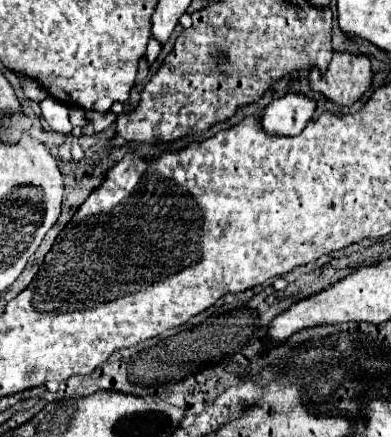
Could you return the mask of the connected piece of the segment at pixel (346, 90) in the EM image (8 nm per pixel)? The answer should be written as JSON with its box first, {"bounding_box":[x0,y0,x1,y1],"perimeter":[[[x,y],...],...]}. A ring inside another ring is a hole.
{"bounding_box":[310,53,372,105],"perimeter":[[[334,53],[328,69],[320,73],[318,69],[310,71],[310,87],[316,93],[322,93],[326,99],[334,101],[336,105],[352,105],[364,97],[372,83],[372,63],[366,55],[350,55],[350,53]]]}

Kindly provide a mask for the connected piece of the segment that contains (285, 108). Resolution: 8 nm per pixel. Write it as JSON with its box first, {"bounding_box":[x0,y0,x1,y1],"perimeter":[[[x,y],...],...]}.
{"bounding_box":[262,93,314,137],"perimeter":[[[288,93],[280,99],[274,99],[272,105],[266,107],[262,115],[262,131],[266,135],[294,137],[304,131],[304,127],[314,115],[314,109],[314,101],[306,99],[304,95]]]}

